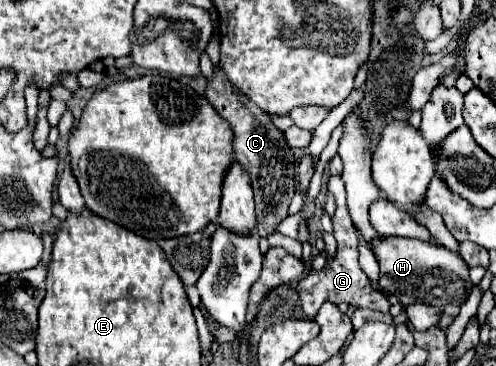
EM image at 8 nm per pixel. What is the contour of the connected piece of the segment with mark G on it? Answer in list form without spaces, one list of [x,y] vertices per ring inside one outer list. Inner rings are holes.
[[[332,176],[328,180],[328,190],[336,198],[336,212],[332,216],[332,224],[334,224],[334,232],[332,234],[334,234],[334,238],[338,242],[338,250],[336,250],[336,254],[334,254],[330,264],[326,264],[322,270],[310,270],[298,282],[296,290],[298,290],[300,302],[302,302],[302,310],[304,310],[304,314],[308,318],[314,318],[318,314],[320,306],[326,300],[330,300],[332,304],[346,302],[346,304],[356,306],[356,308],[370,308],[370,310],[378,310],[378,312],[388,312],[390,302],[378,290],[372,288],[368,276],[364,274],[364,270],[358,264],[358,234],[356,234],[356,228],[352,226],[348,210],[346,210],[346,192],[344,192],[342,178],[340,176]]]

